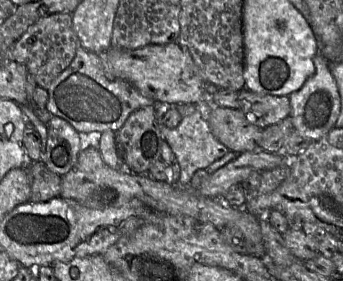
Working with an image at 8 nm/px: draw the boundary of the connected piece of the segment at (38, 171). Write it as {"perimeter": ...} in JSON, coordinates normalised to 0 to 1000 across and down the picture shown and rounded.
{"perimeter":[[[120,573],[87,580],[79,605],[90,648],[85,719],[134,719],[175,698],[181,662],[178,626],[146,609]]]}

